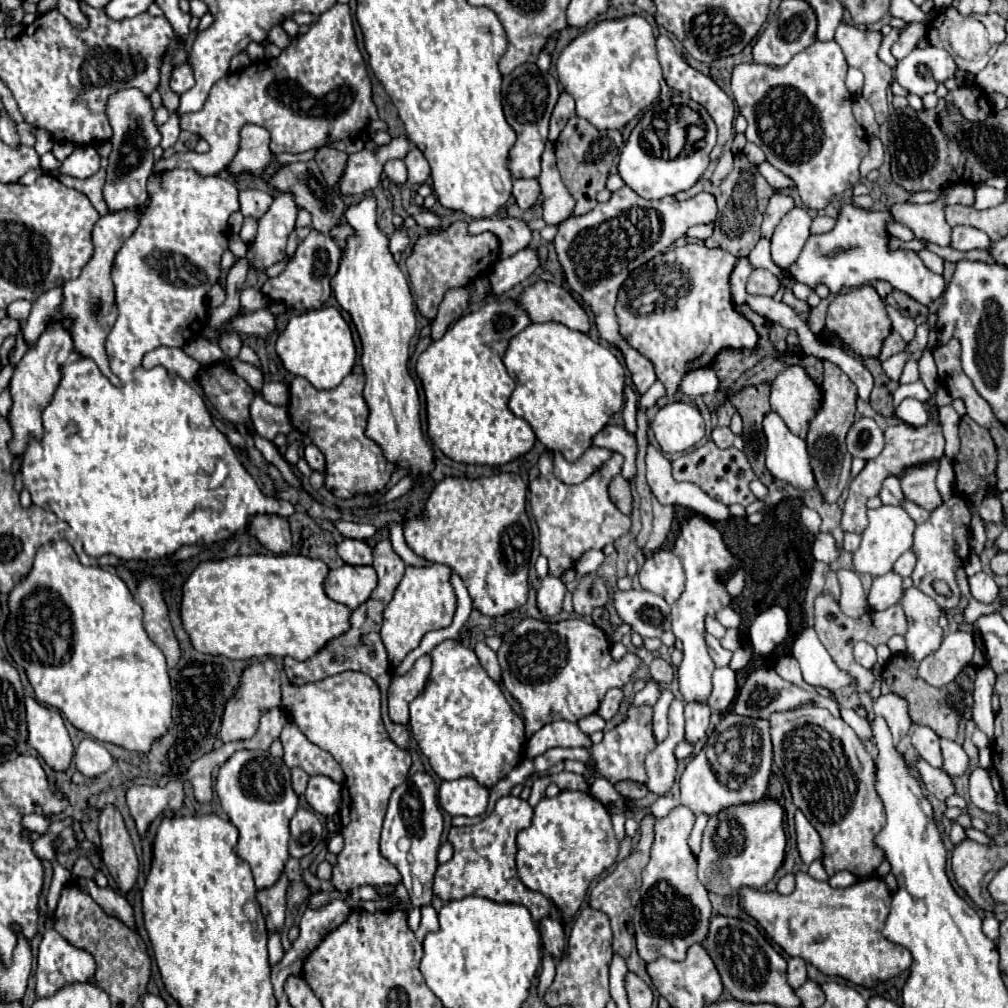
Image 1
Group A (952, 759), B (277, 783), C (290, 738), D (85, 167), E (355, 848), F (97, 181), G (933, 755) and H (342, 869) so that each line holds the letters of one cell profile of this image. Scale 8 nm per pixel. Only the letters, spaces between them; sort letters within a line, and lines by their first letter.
A
B
C
D
E H
F
G

